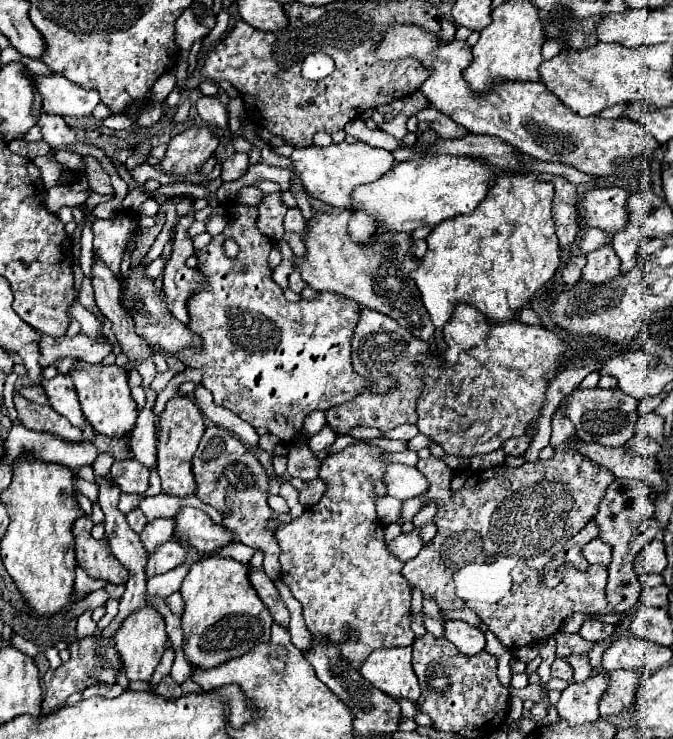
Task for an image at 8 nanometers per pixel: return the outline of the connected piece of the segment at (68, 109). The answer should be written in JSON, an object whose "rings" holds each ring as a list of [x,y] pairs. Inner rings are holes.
{"rings":[[[33,76],[35,88],[43,96],[43,110],[57,116],[89,116],[101,102],[97,92],[81,88],[63,76]]]}

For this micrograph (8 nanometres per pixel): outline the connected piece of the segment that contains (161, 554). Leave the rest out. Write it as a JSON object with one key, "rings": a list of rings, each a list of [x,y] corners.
{"rings":[[[169,540],[161,544],[153,554],[149,554],[145,572],[147,572],[147,578],[153,578],[157,574],[165,574],[173,570],[179,564],[193,564],[195,560],[201,560],[203,556],[211,556],[211,554],[213,552],[199,554],[197,550],[183,550],[183,548],[177,548],[175,540]]]}

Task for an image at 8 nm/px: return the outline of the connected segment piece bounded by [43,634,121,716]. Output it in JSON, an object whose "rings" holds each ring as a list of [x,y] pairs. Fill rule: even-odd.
{"rings":[[[95,636],[85,638],[85,640],[77,640],[75,644],[69,646],[71,652],[71,660],[61,664],[57,670],[47,670],[43,676],[45,682],[45,698],[43,698],[43,714],[47,716],[49,712],[55,712],[57,708],[61,708],[65,704],[65,700],[73,694],[73,692],[83,692],[89,684],[93,682],[107,682],[107,684],[115,684],[115,674],[117,670],[121,670],[121,660],[117,656],[115,650],[115,642],[113,640],[95,640]]]}

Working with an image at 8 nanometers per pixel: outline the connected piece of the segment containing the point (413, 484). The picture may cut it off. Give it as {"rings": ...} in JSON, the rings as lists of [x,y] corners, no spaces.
{"rings":[[[389,464],[383,482],[387,484],[389,496],[397,500],[411,500],[417,496],[423,496],[429,488],[429,482],[425,476],[411,466],[405,464]]]}

